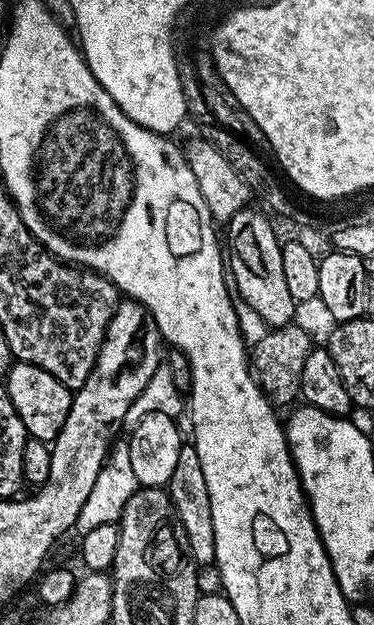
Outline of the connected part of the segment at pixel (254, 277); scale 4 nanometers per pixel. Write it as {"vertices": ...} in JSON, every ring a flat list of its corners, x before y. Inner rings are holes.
{"vertices":[[251,210,238,211,226,224,225,255,229,260,229,275,237,295,239,290,240,297,247,302,246,310,250,314,261,317,268,328,286,327,294,320,291,318,297,304,293,297,289,297,285,275,281,273,281,239,275,236,270,221,261,212]]}

